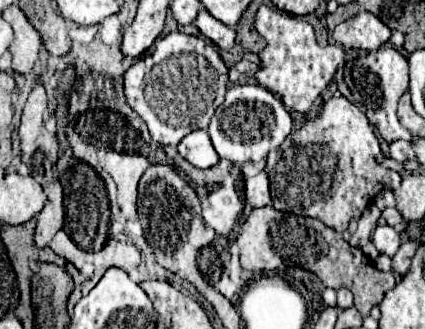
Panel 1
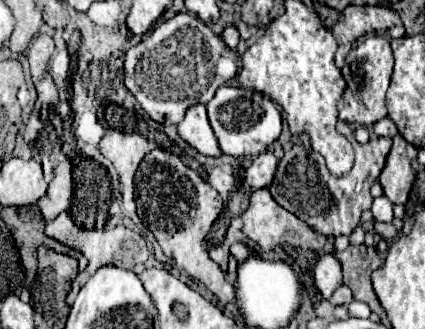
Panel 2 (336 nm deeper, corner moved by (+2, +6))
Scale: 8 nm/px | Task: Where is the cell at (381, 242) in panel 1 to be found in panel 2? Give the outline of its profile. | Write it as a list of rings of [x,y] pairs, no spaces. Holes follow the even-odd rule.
[[[387,196],[375,198],[371,212],[373,212],[373,218],[377,222],[391,222],[393,220],[393,204],[387,200]]]

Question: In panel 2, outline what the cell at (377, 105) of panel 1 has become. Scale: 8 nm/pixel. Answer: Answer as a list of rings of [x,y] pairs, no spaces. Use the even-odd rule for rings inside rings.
[[[367,36],[365,40],[357,42],[347,54],[345,66],[341,68],[341,74],[347,86],[339,100],[339,118],[345,122],[361,124],[361,126],[373,126],[375,122],[383,120],[387,116],[385,94],[389,88],[391,72],[393,72],[393,54],[391,54],[391,46],[387,38]]]

